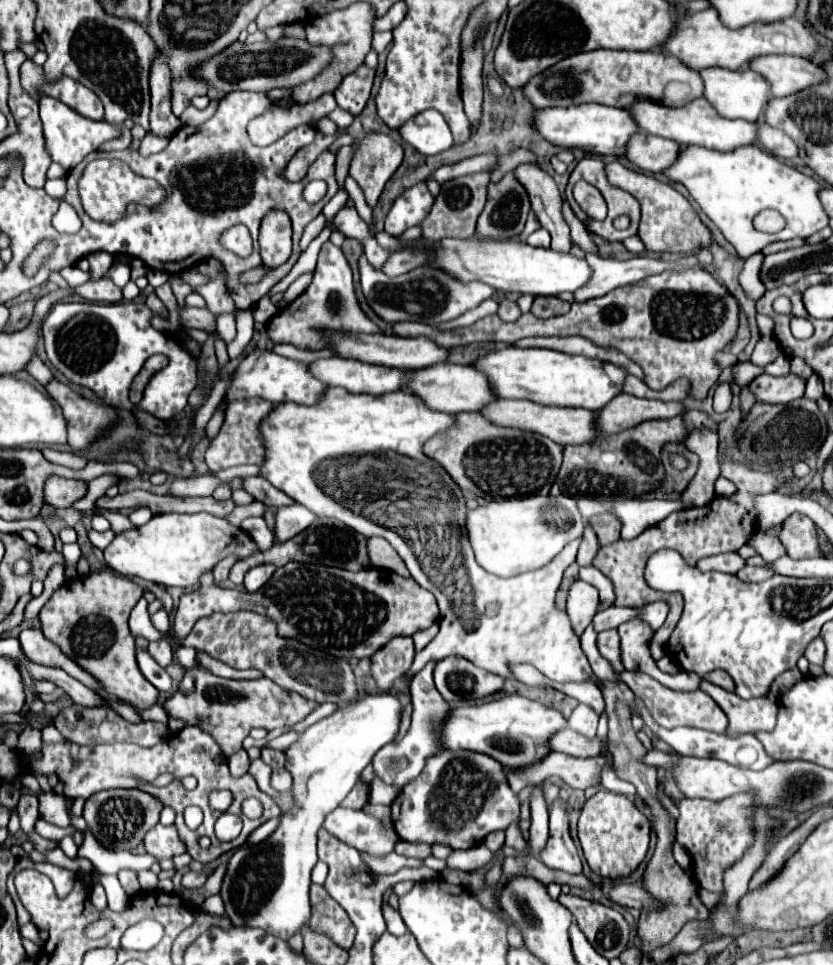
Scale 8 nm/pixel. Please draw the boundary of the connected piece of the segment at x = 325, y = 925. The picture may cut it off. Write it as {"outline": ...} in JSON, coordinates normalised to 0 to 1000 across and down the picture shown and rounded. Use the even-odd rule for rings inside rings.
{"outline":[[[387,917],[372,919],[372,940],[375,940],[372,961],[377,965],[396,969],[401,975],[406,975],[408,981],[420,983],[427,963],[415,944],[391,925]]]}

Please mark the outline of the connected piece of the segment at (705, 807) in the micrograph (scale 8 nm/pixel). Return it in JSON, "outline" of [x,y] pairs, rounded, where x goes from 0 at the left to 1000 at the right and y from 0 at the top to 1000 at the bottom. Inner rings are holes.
{"outline":[[[886,822],[867,830],[821,826],[812,832],[812,836],[816,840],[812,872],[828,884],[836,913],[850,923],[867,925],[869,901],[876,898],[884,890],[888,890],[891,884],[903,874],[903,861],[900,861],[900,849],[898,849],[903,842],[900,822]]]}

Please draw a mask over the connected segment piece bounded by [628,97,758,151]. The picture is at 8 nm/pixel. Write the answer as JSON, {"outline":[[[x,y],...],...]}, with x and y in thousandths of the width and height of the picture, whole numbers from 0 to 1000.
{"outline":[[[838,101],[821,111],[800,111],[800,109],[785,109],[785,105],[766,105],[766,109],[756,109],[756,119],[766,125],[766,134],[776,136],[780,140],[790,140],[797,144],[807,144],[814,150],[840,150],[848,154],[860,156],[879,156],[888,150],[908,148],[910,138],[908,130],[891,123],[869,123],[860,119],[860,115],[852,111],[852,107],[845,101]]]}

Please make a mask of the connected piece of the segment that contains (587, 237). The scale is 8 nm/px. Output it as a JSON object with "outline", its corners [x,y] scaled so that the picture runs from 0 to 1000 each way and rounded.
{"outline":[[[677,206],[677,210],[675,210],[675,223],[677,223],[677,227],[679,227],[679,231],[682,231],[684,239],[687,239],[687,250],[689,250],[689,254],[694,254],[701,262],[715,264],[715,262],[718,262],[718,256],[715,256],[715,252],[711,250],[708,239],[699,233],[699,229],[694,229],[694,225],[689,225],[689,221],[687,221],[687,217],[684,217],[684,212],[682,212],[679,206]]]}

